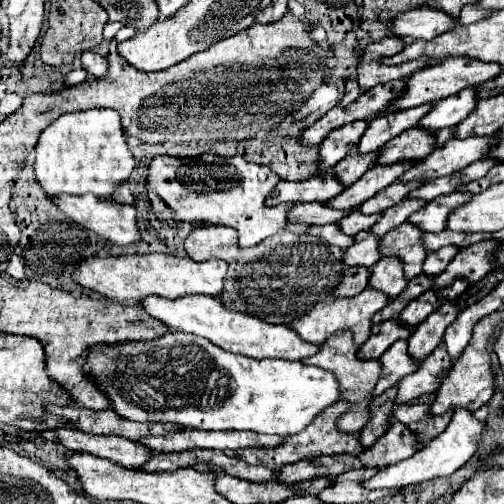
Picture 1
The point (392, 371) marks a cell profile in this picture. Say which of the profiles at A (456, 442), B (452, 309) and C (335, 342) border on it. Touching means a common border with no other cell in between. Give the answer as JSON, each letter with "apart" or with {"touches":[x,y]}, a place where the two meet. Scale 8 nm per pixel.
{"A":"apart","B":{"touches":[410,353]},"C":{"touches":[379,377]}}

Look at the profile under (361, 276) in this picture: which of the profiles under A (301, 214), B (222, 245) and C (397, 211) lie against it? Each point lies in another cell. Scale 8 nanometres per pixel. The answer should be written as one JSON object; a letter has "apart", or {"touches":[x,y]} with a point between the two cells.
{"A":"apart","B":{"touches":[340,281]},"C":"apart"}

